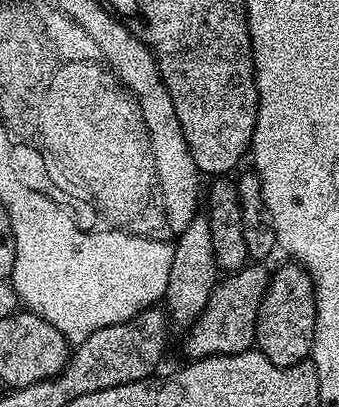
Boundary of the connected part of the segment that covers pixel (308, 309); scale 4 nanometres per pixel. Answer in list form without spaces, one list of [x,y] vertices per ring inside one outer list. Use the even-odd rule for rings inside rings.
[[[287,263],[271,274],[268,290],[258,307],[255,319],[255,348],[270,363],[285,369],[307,362],[312,355],[314,323],[316,322],[316,289],[302,265]]]

